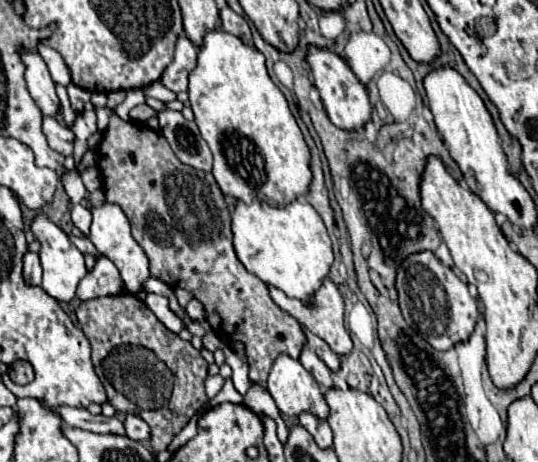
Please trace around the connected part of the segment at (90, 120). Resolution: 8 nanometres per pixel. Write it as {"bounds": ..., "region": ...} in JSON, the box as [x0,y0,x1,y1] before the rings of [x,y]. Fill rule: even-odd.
{"bounds":[72,110,96,164],"region":[[[90,110],[90,112],[80,112],[78,118],[74,120],[72,124],[72,132],[76,134],[76,140],[74,140],[74,160],[76,164],[80,162],[84,150],[88,148],[88,138],[96,132],[96,112]]]}

